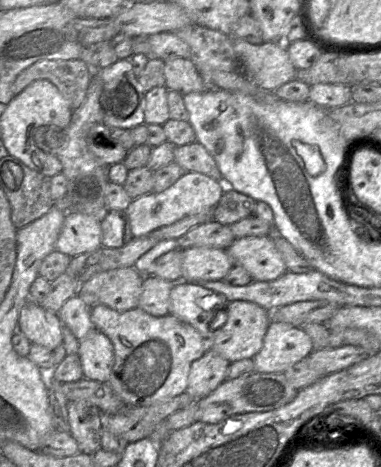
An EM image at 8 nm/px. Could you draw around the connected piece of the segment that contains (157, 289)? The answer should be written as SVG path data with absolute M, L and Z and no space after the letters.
M145 276L138 308L156 317L170 314L170 292L173 284L155 276Z

